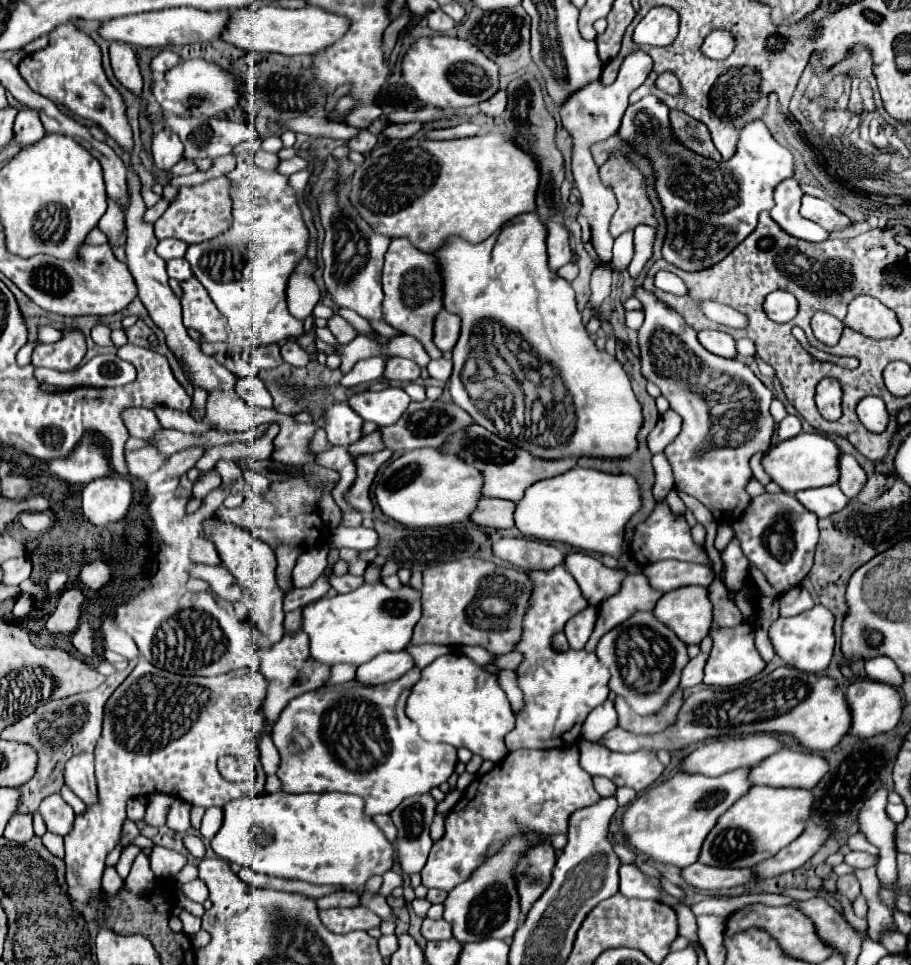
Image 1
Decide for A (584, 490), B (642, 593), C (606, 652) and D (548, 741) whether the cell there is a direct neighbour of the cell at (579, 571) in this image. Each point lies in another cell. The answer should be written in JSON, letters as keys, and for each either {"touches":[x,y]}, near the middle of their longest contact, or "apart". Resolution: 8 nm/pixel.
{"A":{"touches":[582,550]},"B":{"touches":[614,594]},"C":"apart","D":{"touches":[576,583]}}

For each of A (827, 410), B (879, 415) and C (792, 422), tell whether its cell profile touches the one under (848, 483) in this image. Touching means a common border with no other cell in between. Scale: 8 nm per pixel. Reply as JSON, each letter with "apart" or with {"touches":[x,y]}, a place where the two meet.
{"A":"apart","B":"apart","C":"apart"}

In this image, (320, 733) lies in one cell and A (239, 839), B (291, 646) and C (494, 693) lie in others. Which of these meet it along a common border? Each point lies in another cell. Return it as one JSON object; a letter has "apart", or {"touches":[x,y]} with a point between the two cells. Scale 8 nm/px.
{"A":{"touches":[332,791]},"B":{"touches":[289,701]},"C":{"touches":[416,724]}}

